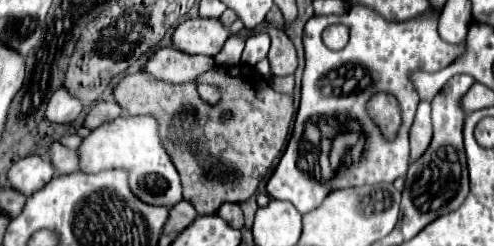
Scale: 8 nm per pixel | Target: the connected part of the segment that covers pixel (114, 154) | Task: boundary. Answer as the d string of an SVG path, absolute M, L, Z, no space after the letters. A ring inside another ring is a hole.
M121 115L115 121L101 125L95 129L79 147L81 171L99 173L107 169L127 169L131 191L151 205L167 205L173 207L183 199L181 195L181 179L179 173L163 147L163 141L157 131L157 119L149 115L133 117Z

